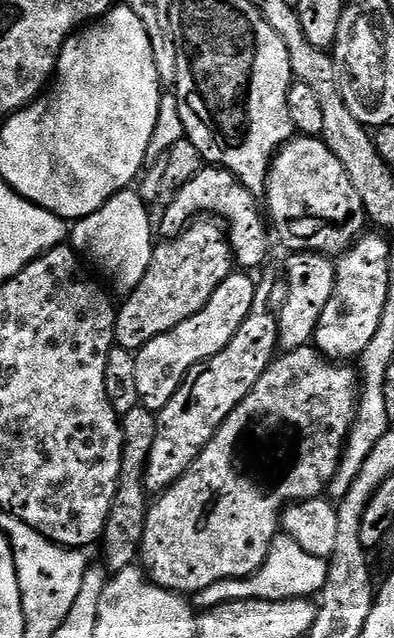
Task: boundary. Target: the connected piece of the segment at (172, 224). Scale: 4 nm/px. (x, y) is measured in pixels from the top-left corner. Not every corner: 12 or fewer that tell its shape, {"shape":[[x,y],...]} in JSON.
{"shape":[[205,165],[163,208],[164,239],[197,217],[226,224],[241,268],[268,259],[262,203],[221,167]]}

